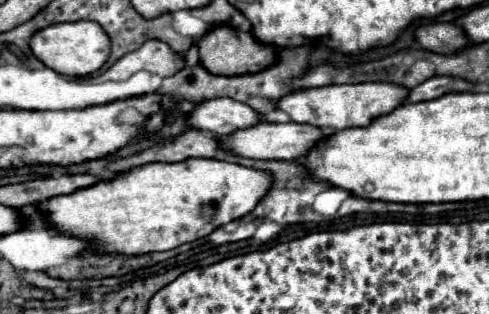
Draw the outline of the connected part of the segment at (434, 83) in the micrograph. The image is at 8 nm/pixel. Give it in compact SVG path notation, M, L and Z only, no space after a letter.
M431 77L429 81L409 89L407 101L411 103L419 103L419 101L429 101L429 99L437 99L445 93L461 93L461 91L471 91L473 83L463 81L463 79L455 79L455 77Z

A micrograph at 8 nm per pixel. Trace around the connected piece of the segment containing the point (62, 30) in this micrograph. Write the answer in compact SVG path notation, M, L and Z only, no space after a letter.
M75 21L75 23L57 23L39 29L31 37L29 47L45 67L67 77L87 77L103 67L103 63L109 57L111 41L101 29L101 25L97 25L95 21Z

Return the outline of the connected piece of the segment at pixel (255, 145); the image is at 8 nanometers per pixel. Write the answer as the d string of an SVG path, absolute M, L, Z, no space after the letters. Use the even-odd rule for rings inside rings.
M261 121L247 129L237 129L225 137L219 137L219 145L223 151L239 155L239 157L251 157L251 159L281 159L281 161L295 161L303 157L317 141L321 141L325 135L315 125L301 125L301 123L267 123Z

